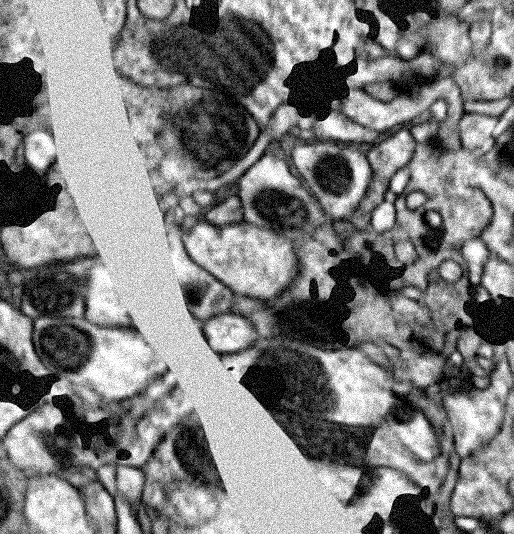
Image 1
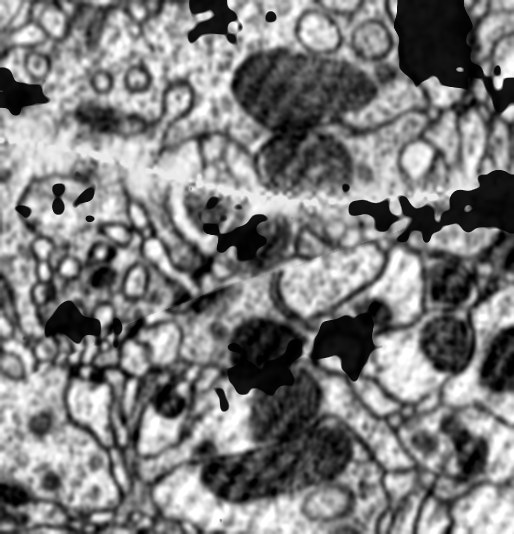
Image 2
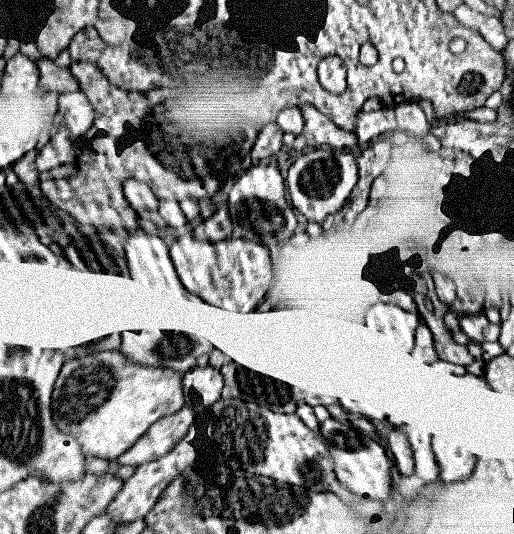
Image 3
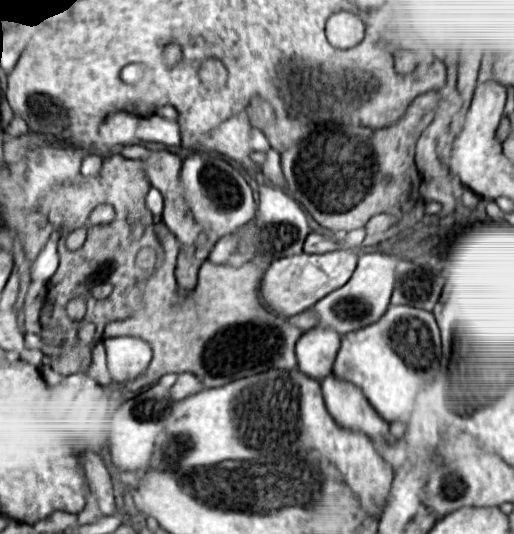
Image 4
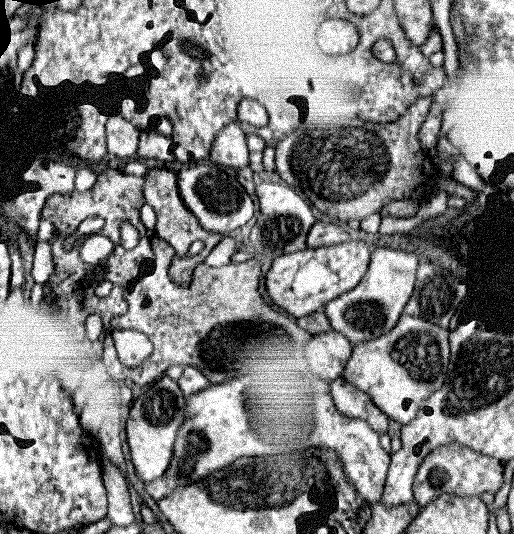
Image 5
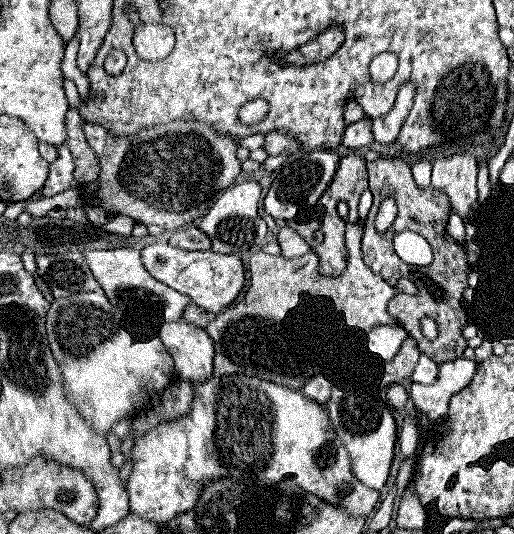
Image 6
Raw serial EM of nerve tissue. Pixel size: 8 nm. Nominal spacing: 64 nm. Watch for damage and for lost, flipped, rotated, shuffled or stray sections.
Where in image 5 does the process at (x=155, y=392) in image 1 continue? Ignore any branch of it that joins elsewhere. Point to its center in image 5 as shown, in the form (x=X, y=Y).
(x=350, y=401)

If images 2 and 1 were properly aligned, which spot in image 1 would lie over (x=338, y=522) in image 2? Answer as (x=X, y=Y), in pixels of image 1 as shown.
(x=183, y=521)

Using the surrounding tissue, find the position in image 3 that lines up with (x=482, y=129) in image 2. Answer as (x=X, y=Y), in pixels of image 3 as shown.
(x=11, y=80)

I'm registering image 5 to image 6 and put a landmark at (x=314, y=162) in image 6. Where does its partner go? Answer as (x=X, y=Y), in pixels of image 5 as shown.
(x=205, y=175)

